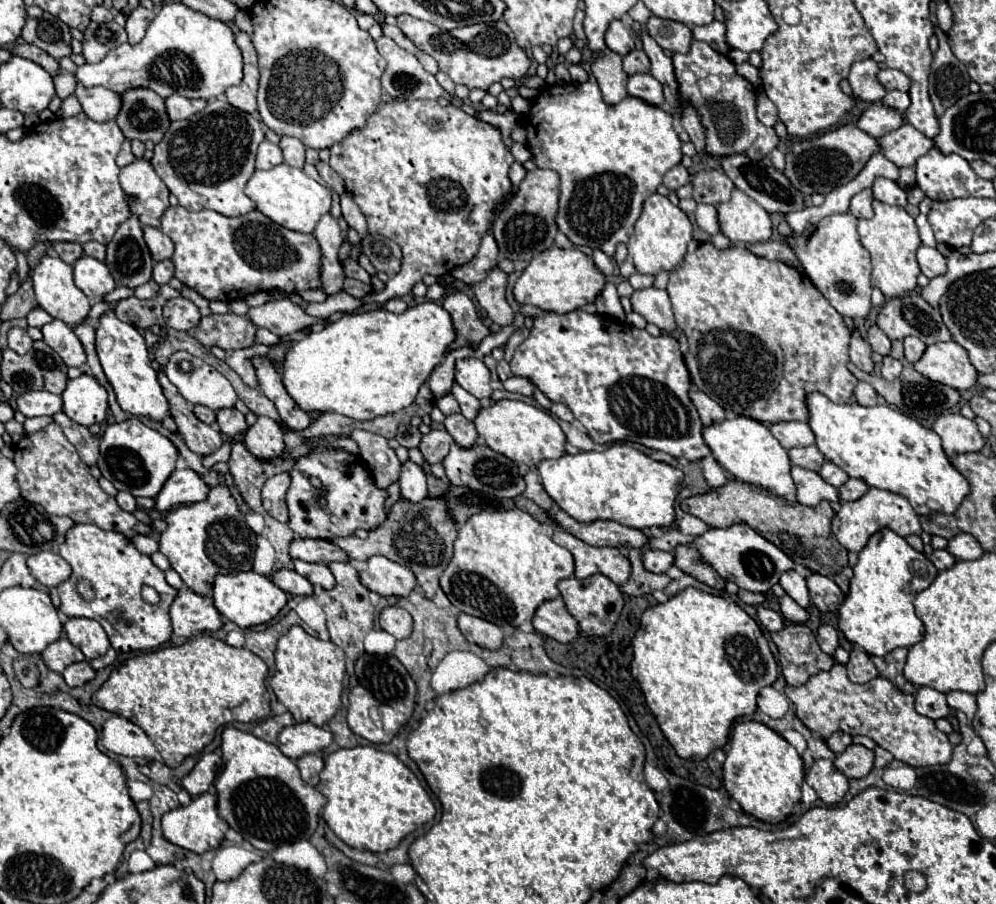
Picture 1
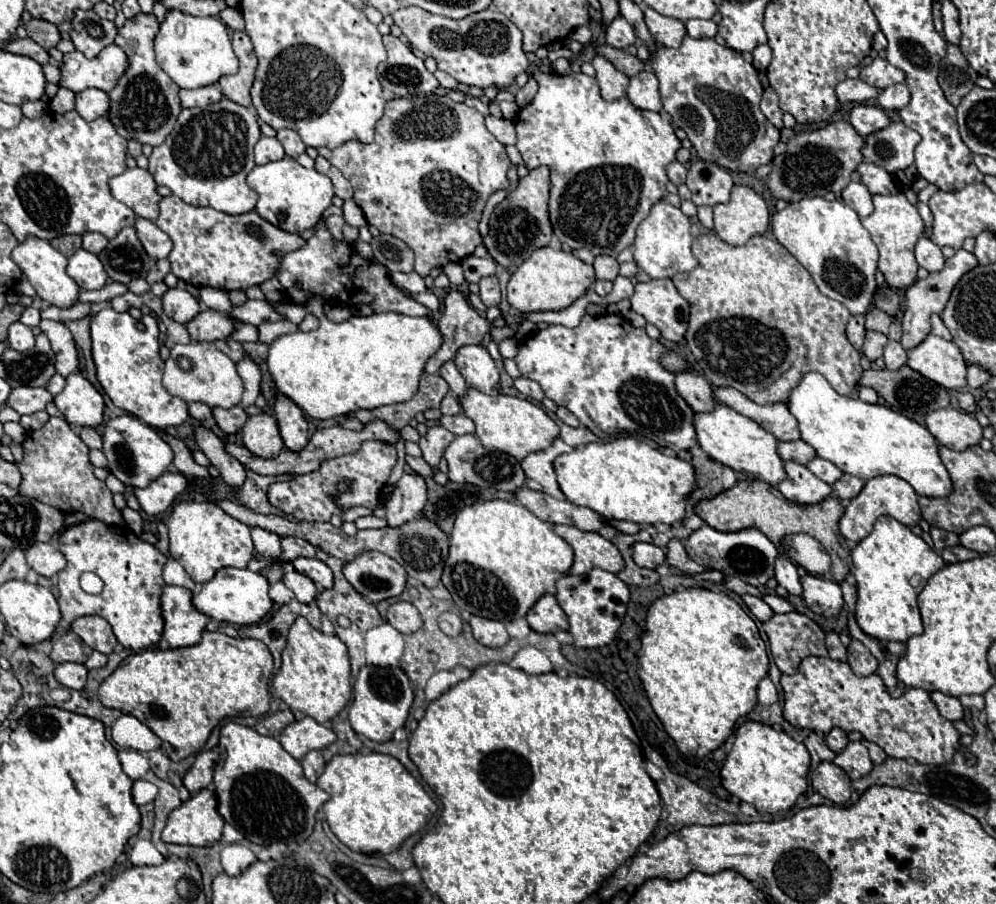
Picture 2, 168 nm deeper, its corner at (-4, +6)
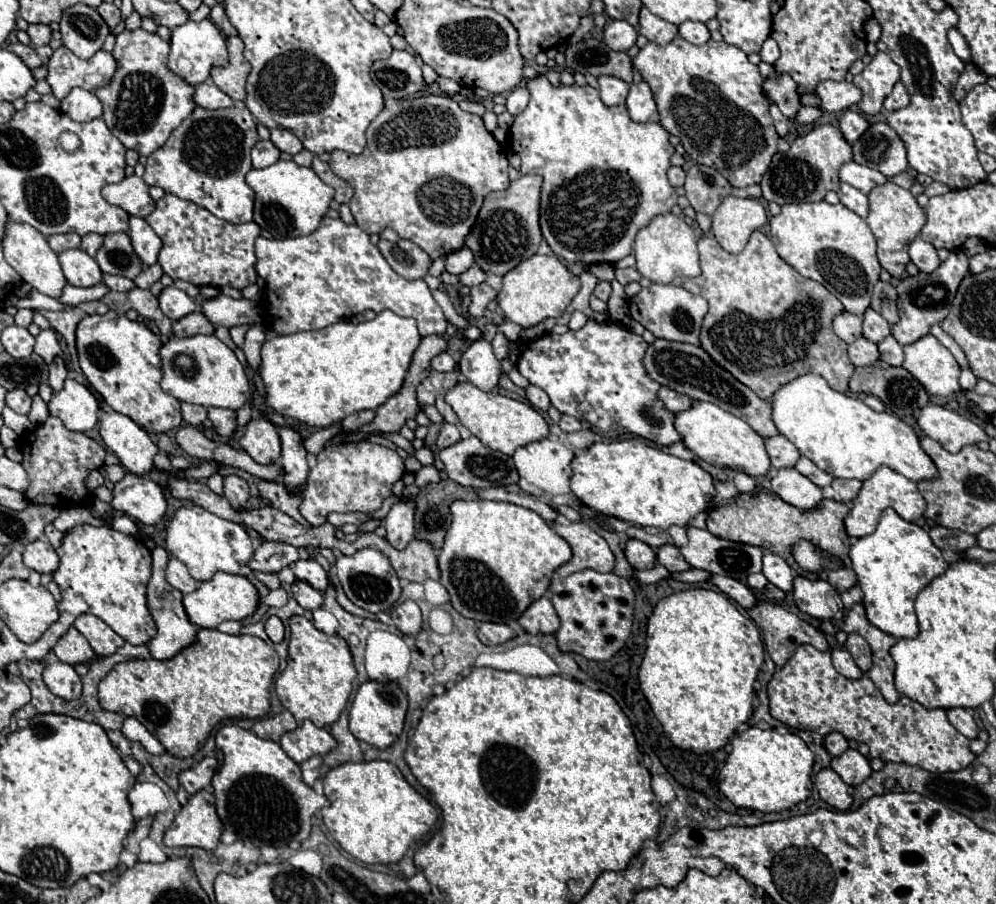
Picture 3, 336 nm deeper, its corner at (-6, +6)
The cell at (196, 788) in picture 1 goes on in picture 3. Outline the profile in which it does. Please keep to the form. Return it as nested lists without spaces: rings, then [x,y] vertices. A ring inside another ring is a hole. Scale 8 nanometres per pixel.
[[[205,757],[195,767],[187,769],[187,771],[181,771],[179,773],[179,783],[181,783],[181,787],[187,789],[187,793],[193,795],[193,793],[205,789],[207,785],[211,785],[215,769],[217,769],[217,759],[215,757]]]

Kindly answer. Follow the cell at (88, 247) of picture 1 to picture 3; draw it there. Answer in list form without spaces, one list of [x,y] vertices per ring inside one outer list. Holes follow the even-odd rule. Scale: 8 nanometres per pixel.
[[[87,233],[87,235],[83,237],[83,241],[81,241],[81,249],[83,249],[85,253],[89,253],[91,257],[95,257],[95,253],[99,251],[101,245],[103,245],[103,237],[101,237],[99,233]]]

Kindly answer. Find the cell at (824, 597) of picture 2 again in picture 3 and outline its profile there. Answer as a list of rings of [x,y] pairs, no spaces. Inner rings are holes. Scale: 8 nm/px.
[[[795,577],[793,581],[795,589],[793,589],[793,599],[797,603],[797,607],[815,617],[815,619],[833,619],[833,611],[827,603],[827,593],[833,589],[827,581],[817,579],[817,581],[809,581],[807,577]]]

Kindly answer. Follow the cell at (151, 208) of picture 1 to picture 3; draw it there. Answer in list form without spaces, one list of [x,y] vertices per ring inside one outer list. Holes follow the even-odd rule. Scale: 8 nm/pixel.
[[[137,175],[125,177],[119,183],[105,185],[101,193],[109,203],[119,205],[129,215],[147,217],[155,211],[155,201],[149,195],[149,185]]]

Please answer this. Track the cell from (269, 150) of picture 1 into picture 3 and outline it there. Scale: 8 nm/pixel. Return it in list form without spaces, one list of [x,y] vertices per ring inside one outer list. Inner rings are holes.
[[[257,141],[257,145],[255,145],[253,151],[251,151],[253,167],[255,167],[255,169],[269,167],[269,165],[273,165],[275,161],[279,161],[279,155],[281,155],[281,151],[279,151],[271,141]]]

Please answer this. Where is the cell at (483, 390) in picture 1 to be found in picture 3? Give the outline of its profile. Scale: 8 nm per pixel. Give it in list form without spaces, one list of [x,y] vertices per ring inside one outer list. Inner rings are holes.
[[[473,341],[459,359],[461,375],[481,391],[491,391],[499,383],[501,363],[495,359],[491,343]]]

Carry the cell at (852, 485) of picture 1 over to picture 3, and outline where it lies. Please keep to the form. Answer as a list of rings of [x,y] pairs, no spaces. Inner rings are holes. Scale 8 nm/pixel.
[[[833,479],[831,487],[841,495],[841,501],[853,501],[859,495],[861,489],[861,481],[857,479]]]

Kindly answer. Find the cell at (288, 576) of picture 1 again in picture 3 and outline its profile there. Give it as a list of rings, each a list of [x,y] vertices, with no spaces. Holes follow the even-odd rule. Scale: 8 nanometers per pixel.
[[[293,581],[293,595],[297,599],[297,603],[303,607],[303,609],[309,609],[309,611],[315,611],[317,607],[323,605],[323,593],[313,589],[309,583],[305,581]]]

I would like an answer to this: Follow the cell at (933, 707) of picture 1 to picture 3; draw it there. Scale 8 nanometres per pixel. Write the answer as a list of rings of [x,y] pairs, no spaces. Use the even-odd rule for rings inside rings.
[[[955,707],[955,709],[949,709],[947,711],[947,717],[951,721],[951,725],[961,731],[967,739],[975,739],[977,737],[977,725],[975,725],[975,719],[973,715],[969,713],[969,709],[963,709],[963,707]]]

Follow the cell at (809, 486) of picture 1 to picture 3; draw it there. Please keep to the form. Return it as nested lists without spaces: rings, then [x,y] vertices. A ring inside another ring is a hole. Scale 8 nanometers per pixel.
[[[783,467],[771,477],[771,491],[797,509],[813,509],[821,503],[823,491],[795,467]]]

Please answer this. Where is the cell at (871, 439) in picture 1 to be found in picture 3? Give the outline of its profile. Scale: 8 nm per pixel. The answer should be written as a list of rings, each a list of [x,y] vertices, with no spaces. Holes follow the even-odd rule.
[[[801,375],[785,383],[771,399],[773,421],[781,435],[797,445],[801,455],[817,463],[823,471],[843,479],[869,479],[875,469],[887,465],[907,479],[931,481],[937,479],[937,467],[921,449],[915,429],[889,413],[877,413],[861,399],[849,397],[829,387],[821,375]]]

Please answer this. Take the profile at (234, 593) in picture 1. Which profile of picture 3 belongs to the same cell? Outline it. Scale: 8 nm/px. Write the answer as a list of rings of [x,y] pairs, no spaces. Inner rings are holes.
[[[219,571],[211,581],[205,581],[193,593],[183,595],[183,605],[185,605],[185,611],[187,611],[189,619],[197,627],[215,629],[223,619],[243,621],[243,619],[251,617],[257,611],[257,607],[259,607],[259,591],[243,575],[231,575],[231,573]]]

